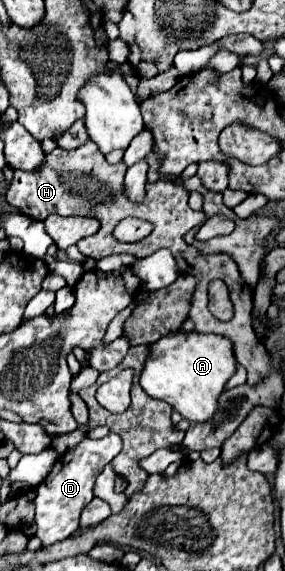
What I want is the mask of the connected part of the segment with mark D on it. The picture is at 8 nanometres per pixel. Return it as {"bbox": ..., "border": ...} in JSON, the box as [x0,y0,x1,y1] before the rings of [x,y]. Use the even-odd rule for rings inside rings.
{"bbox":[35,434,121,546],"border":[[[107,434],[101,440],[81,440],[73,450],[61,454],[53,464],[45,482],[37,488],[35,498],[35,522],[37,522],[37,536],[41,538],[43,546],[51,546],[75,534],[79,528],[79,516],[83,508],[93,500],[93,484],[95,478],[103,472],[103,468],[119,454],[121,438],[119,434]]]}

